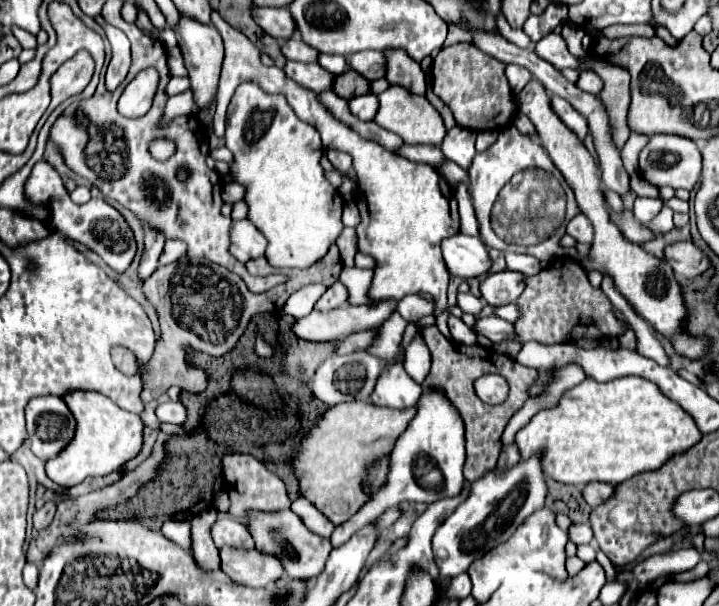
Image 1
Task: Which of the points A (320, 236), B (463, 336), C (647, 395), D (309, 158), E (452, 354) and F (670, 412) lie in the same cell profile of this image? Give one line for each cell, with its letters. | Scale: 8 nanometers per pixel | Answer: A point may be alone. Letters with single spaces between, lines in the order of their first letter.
A D
B
C F
E

